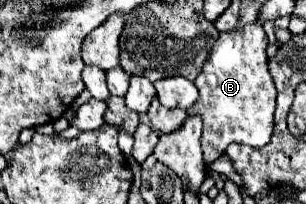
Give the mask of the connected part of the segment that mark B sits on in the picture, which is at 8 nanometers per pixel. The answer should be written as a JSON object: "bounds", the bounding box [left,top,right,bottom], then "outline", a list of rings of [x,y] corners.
{"bounds":[188,22,276,164],"outline":[[[258,22],[246,24],[240,30],[222,32],[214,42],[210,56],[202,66],[202,72],[194,80],[196,88],[200,90],[200,98],[196,100],[196,106],[188,110],[188,114],[200,114],[204,120],[202,152],[206,164],[224,154],[226,146],[232,142],[266,146],[266,142],[270,140],[276,88],[268,72],[266,46],[268,38]]]}

